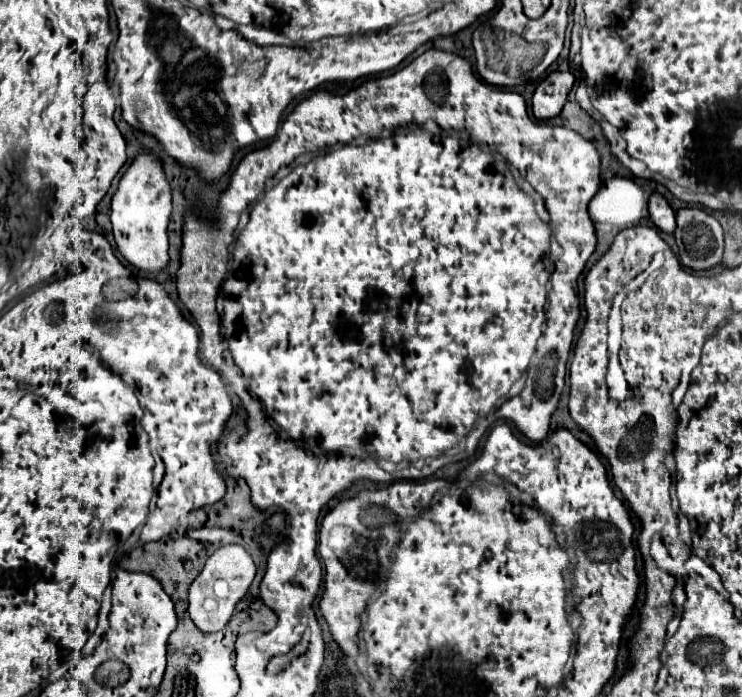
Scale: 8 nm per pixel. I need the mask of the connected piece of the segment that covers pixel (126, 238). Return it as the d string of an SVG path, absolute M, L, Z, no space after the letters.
M141 153L131 163L127 173L123 175L117 193L111 203L111 223L117 249L121 255L133 263L137 269L145 269L147 273L161 271L167 261L167 225L171 215L171 189L165 179L163 167L157 157L151 153Z

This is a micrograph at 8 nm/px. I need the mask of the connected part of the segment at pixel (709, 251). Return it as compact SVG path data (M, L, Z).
M691 207L691 209L677 211L675 241L679 247L679 261L693 271L707 271L715 265L719 265L723 259L723 229L721 229L719 221L711 215L707 215L703 209Z

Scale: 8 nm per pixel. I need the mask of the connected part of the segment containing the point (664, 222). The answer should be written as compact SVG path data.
M657 193L651 195L651 199L649 199L649 215L651 215L651 221L655 223L655 227L661 229L663 233L675 231L675 213L669 207L669 203Z

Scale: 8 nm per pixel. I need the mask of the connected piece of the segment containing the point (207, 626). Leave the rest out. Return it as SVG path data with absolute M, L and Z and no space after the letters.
M225 545L217 549L205 563L203 571L189 587L189 615L201 633L221 631L235 613L235 605L245 597L255 577L255 563L241 545Z

